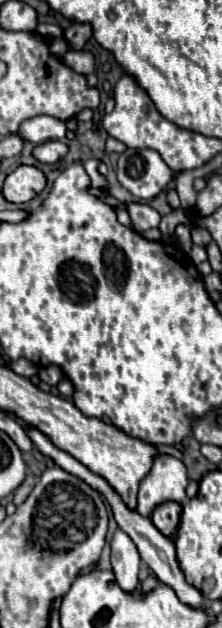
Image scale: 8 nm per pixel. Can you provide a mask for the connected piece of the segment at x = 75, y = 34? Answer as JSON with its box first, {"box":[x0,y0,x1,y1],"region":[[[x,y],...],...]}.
{"box":[66,23,92,49],"region":[[[72,23],[68,29],[66,29],[66,41],[72,49],[82,49],[84,43],[92,37],[92,25],[88,23]]]}

